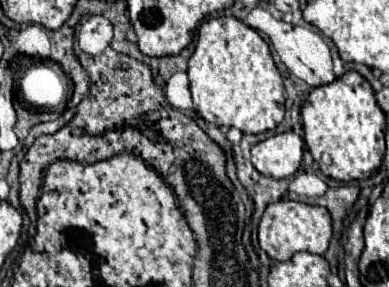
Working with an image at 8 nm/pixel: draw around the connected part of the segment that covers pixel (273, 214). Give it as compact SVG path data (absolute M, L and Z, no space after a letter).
M280 199L276 203L270 203L258 227L260 247L274 261L288 261L296 251L310 251L322 255L328 249L330 237L332 237L332 217L328 209L318 205L298 203L292 199Z

